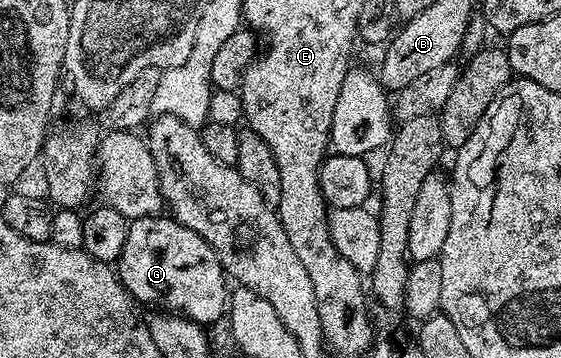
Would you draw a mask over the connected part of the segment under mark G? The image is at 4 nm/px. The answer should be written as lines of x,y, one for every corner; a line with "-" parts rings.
166,214
132,220
129,226
116,271
139,305
159,304
159,309
173,310
203,326
211,326
227,315
228,277
212,246
196,230
188,230
188,226

